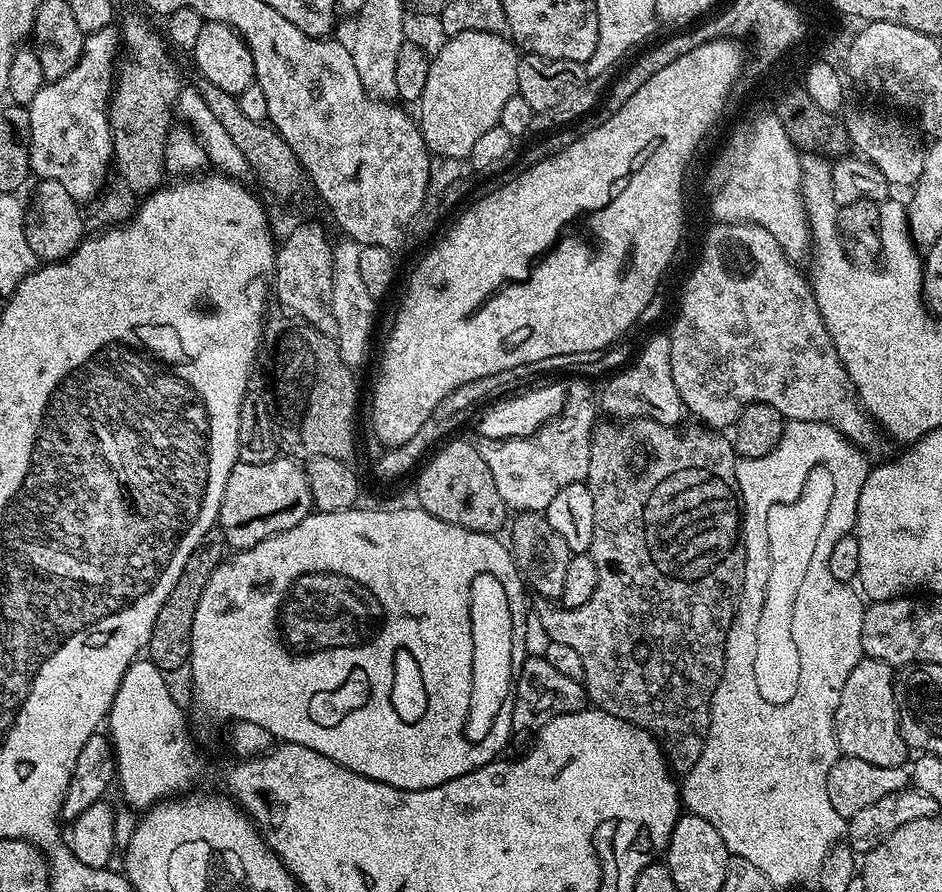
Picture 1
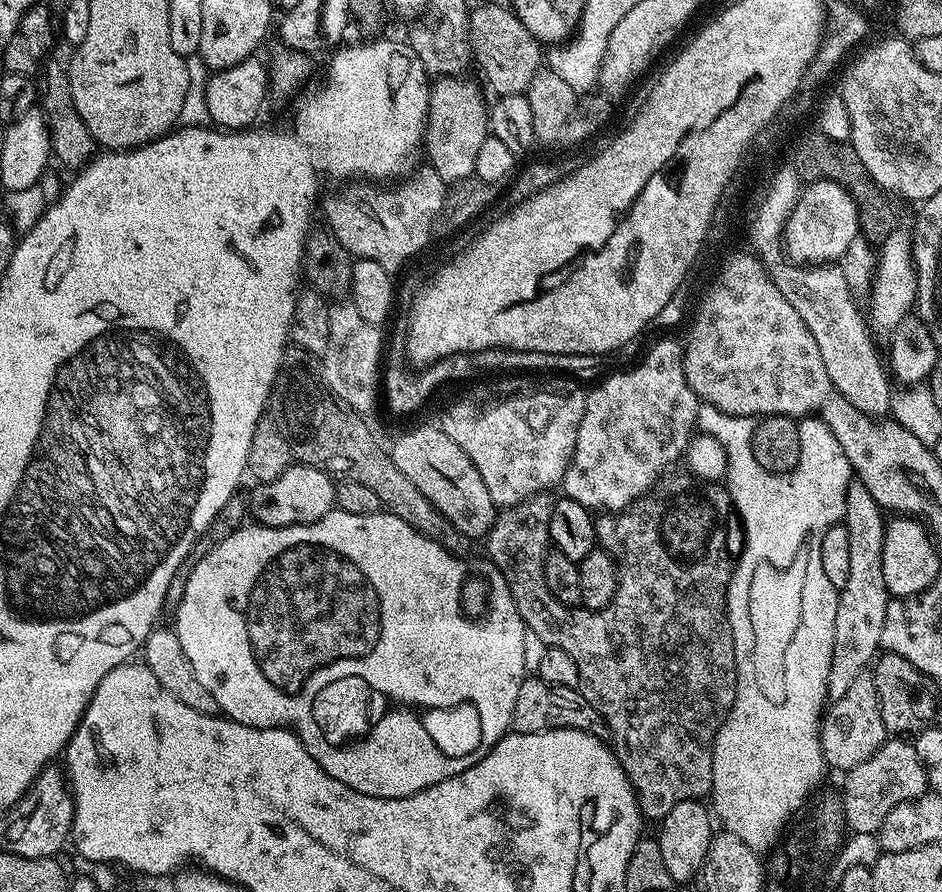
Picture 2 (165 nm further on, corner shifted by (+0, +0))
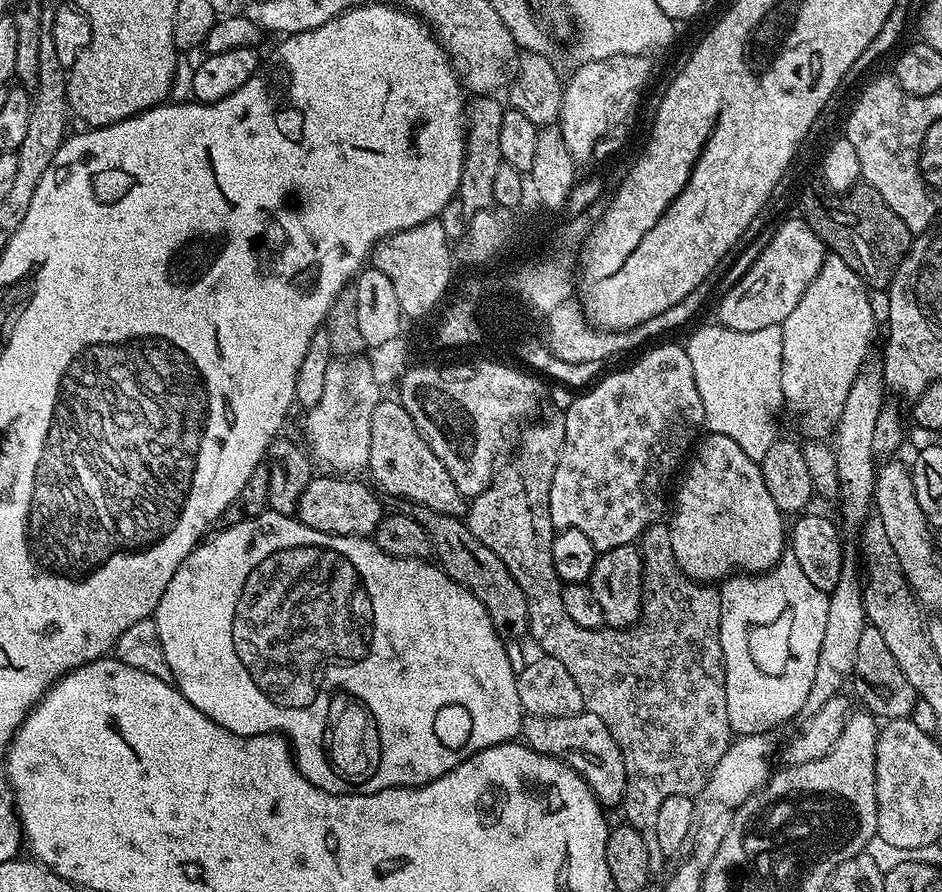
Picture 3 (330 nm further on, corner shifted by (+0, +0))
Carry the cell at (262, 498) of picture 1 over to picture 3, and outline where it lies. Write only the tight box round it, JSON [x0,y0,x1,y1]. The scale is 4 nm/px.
[296,474,384,537]

